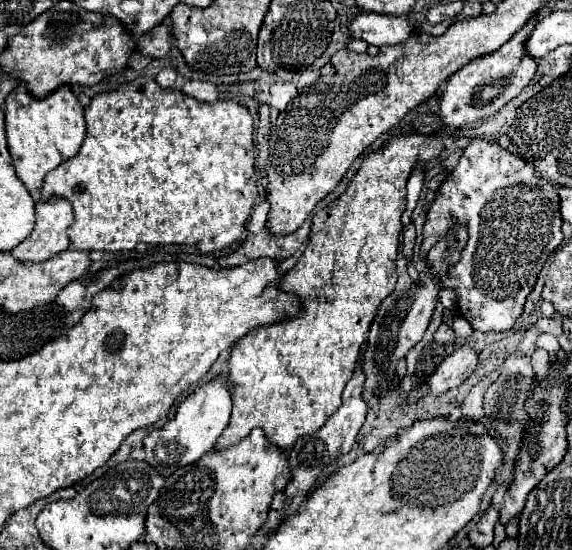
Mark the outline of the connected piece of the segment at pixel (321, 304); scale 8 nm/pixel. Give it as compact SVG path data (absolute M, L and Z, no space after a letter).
M411 133L391 139L385 149L367 155L353 179L347 183L347 189L313 217L313 235L309 245L297 265L281 281L285 291L297 293L303 299L303 315L273 327L259 327L233 345L229 357L233 415L229 427L215 443L215 451L233 447L247 437L253 427L261 427L273 445L287 449L297 441L297 437L311 435L323 427L325 419L329 419L329 415L333 415L333 411L341 405L343 387L353 375L377 307L387 295L391 295L397 283L395 257L399 247L401 213L405 211L407 203L407 179L415 163L423 165L437 157L442 150L443 141L436 134Z

